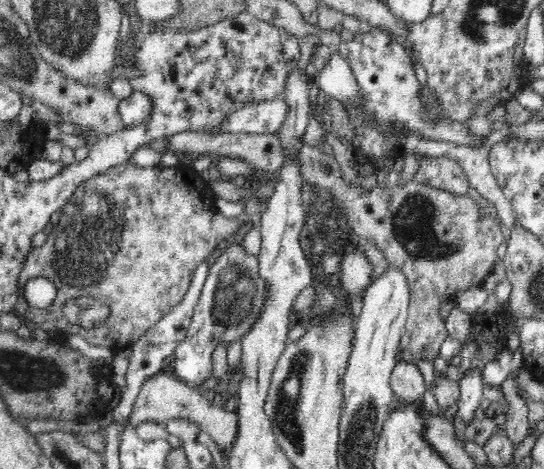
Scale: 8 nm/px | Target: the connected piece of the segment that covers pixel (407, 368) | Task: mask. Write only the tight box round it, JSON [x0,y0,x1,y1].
[391,360,426,405]

